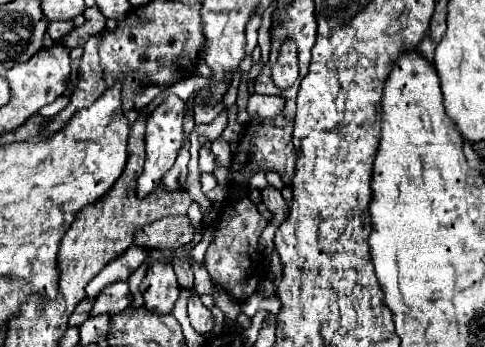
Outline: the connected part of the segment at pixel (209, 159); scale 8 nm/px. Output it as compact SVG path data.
M205 146L199 150L199 170L201 172L213 172L213 152Z

